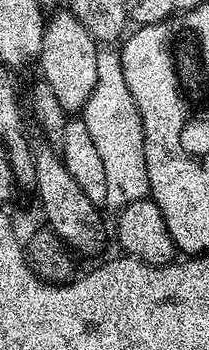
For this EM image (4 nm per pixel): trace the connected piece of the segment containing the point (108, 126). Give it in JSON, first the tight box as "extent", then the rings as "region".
{"extent":[83,48,150,208],"region":[[[105,48],[98,53],[97,59],[99,76],[95,80],[95,92],[91,92],[85,105],[83,119],[91,132],[92,143],[103,160],[104,175],[107,176],[104,205],[120,208],[150,197],[143,120],[131,96],[131,88],[127,88],[127,80],[123,78],[120,53],[116,49]]]}

